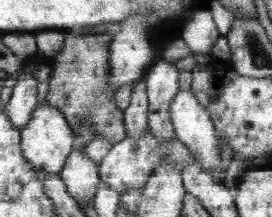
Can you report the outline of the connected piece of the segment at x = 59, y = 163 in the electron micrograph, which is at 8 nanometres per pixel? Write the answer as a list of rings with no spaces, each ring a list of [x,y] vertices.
[[[46,98],[36,108],[32,121],[21,131],[21,136],[23,154],[40,174],[44,172],[61,174],[74,151],[78,138],[66,116],[53,104],[48,103]]]

